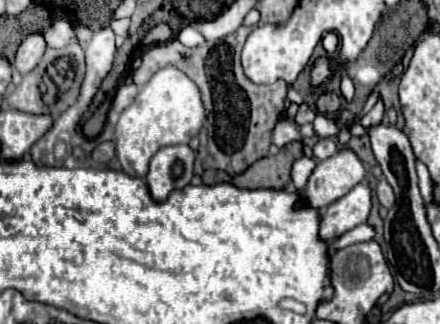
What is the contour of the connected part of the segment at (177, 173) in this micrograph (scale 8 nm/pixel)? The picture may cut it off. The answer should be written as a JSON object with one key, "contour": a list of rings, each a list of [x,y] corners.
{"contour":[[[188,144],[162,146],[152,156],[146,184],[156,202],[164,202],[172,190],[190,184],[194,158],[196,154]]]}

